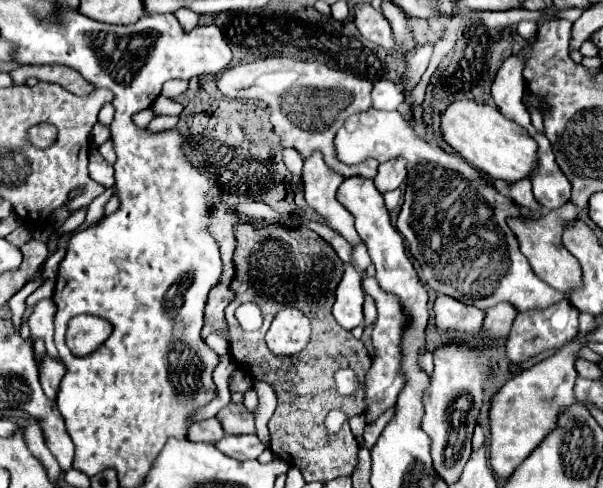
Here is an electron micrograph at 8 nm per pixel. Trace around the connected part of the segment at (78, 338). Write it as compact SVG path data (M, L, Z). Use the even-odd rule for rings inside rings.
M82 315L80 319L70 321L66 331L66 345L74 355L84 357L88 355L88 351L96 351L110 333L112 333L112 325L108 321L94 315ZM92 343L96 343L96 349L90 347Z

